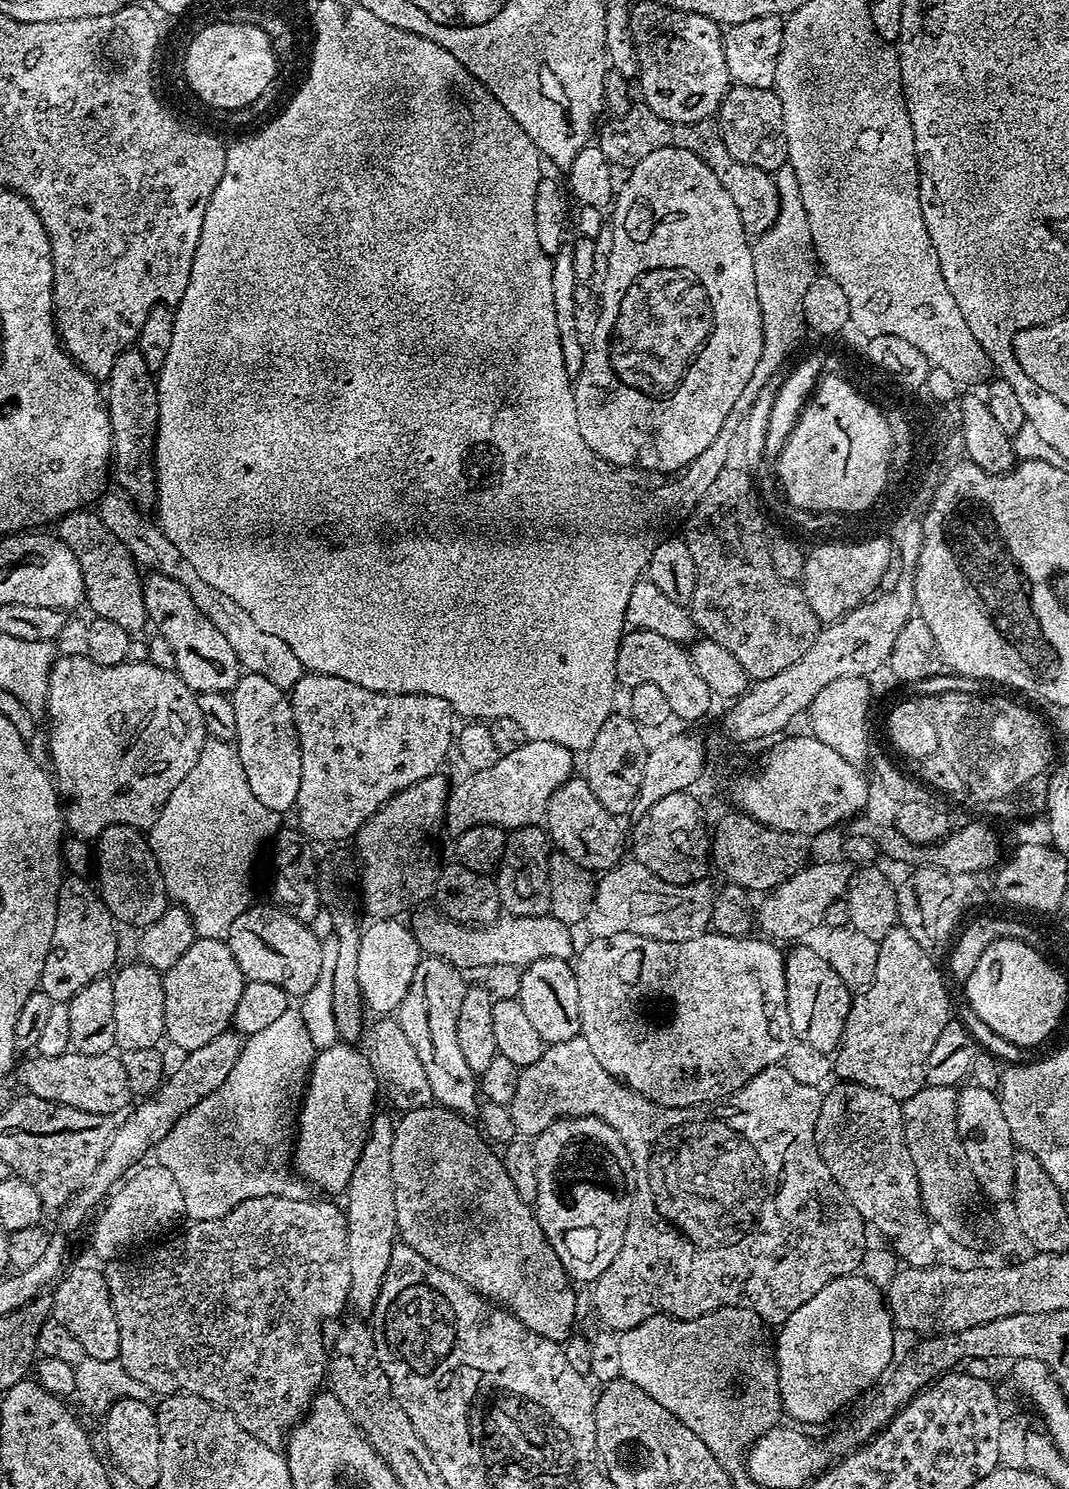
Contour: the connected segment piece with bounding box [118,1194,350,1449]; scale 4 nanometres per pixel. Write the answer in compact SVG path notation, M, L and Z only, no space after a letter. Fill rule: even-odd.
M273 1194L270 1196L259 1196L258 1198L246 1198L246 1202L242 1202L238 1206L234 1206L230 1209L226 1214L222 1214L218 1218L210 1218L209 1220L197 1220L195 1222L189 1223L189 1228L185 1230L184 1236L176 1236L173 1240L168 1240L165 1244L160 1244L156 1249L153 1250L149 1256L144 1256L140 1261L136 1264L136 1269L132 1272L132 1281L128 1284L128 1308L132 1311L132 1324L128 1324L128 1322L121 1323L120 1325L120 1354L119 1361L124 1365L125 1370L133 1376L134 1378L138 1378L138 1382L142 1382L145 1386L148 1387L149 1393L159 1394L161 1397L166 1396L166 1390L162 1390L164 1388L170 1388L172 1384L176 1384L176 1374L178 1374L178 1362L168 1362L166 1364L166 1360L168 1358L164 1358L164 1350L168 1350L168 1330L170 1330L170 1326L174 1328L174 1326L178 1326L178 1324L182 1324L182 1318L186 1318L186 1314L190 1312L188 1308L188 1304L192 1304L192 1300L196 1300L194 1304L202 1304L202 1300L204 1300L204 1296L208 1294L208 1286L210 1286L210 1276L216 1276L218 1272L214 1272L214 1270L246 1270L248 1268L248 1432L250 1434L254 1434L254 1438L258 1438L258 1442L262 1442L266 1446L270 1446L271 1448L279 1449L281 1445L285 1443L284 1440L284 1431L295 1429L296 1425L300 1423L301 1420L304 1419L306 1413L313 1407L314 1401L318 1395L318 1389L316 1389L316 1376L325 1375L326 1369L330 1364L330 1352L329 1349L324 1349L324 1323L327 1320L332 1320L335 1316L340 1316L344 1312L344 1304L346 1308L346 1301L348 1300L348 1279L350 1278L350 1266L348 1265L348 1218L343 1207L340 1208L336 1204L331 1204L328 1200L295 1200L292 1197L292 1194Z

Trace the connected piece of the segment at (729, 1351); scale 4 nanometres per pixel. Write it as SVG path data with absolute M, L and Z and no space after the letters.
M729 1306L719 1308L716 1312L708 1312L705 1316L697 1316L695 1320L681 1320L670 1316L652 1316L646 1322L642 1322L638 1326L634 1326L629 1332L619 1333L620 1349L622 1350L622 1370L621 1377L628 1380L634 1386L641 1388L646 1394L650 1394L650 1398L654 1398L654 1402L662 1402L662 1406L666 1406L666 1410L670 1410L670 1414L674 1414L674 1418L678 1418L686 1426L690 1426L690 1430L694 1430L694 1434L698 1434L698 1438L702 1438L702 1442L706 1442L706 1446L710 1446L710 1454L714 1454L714 1458L718 1458L718 1462L723 1468L729 1470L738 1469L742 1464L742 1453L749 1447L757 1436L761 1436L764 1432L775 1428L782 1416L782 1405L780 1403L780 1385L776 1383L776 1362L770 1355L770 1348L764 1345L764 1328L759 1316L751 1312L749 1308L738 1308Z

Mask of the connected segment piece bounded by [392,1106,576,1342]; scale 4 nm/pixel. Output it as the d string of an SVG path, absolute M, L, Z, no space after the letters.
M443 1106L414 1109L412 1112L405 1112L399 1117L394 1146L392 1147L392 1173L396 1183L396 1227L399 1239L403 1243L409 1244L414 1250L418 1250L418 1254L422 1254L422 1258L426 1258L434 1266L446 1270L446 1274L456 1276L463 1284L468 1285L472 1291L479 1292L481 1296L489 1301L503 1306L512 1315L520 1319L526 1327L537 1332L542 1338L564 1342L564 1339L571 1334L572 1323L576 1320L576 1292L572 1289L574 1287L573 1281L558 1262L554 1250L542 1234L533 1209L525 1204L522 1198L518 1198L518 1194L504 1169L503 1159L497 1153L495 1156L487 1148L489 1145L482 1139L481 1133L479 1131L476 1133L468 1123L469 1121L465 1117Z

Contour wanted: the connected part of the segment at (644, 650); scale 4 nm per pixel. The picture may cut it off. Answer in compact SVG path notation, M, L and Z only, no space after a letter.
M628 630L620 639L616 659L616 678L621 685L649 684L658 686L670 701L673 717L680 720L700 720L714 703L712 691L702 682L698 670L694 670L689 649L683 644L675 644L662 634L650 630Z

